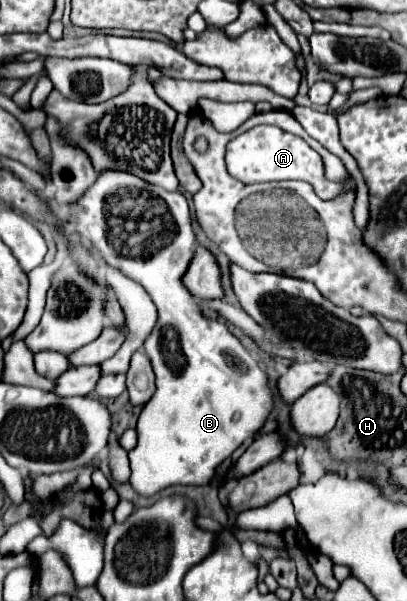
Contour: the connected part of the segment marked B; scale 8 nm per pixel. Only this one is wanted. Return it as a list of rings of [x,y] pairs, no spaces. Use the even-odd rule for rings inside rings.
[[[102,170],[94,186],[68,208],[68,222],[76,232],[100,250],[110,266],[142,284],[158,308],[158,322],[144,342],[144,352],[156,372],[156,392],[142,408],[136,426],[138,446],[128,454],[132,488],[140,496],[154,496],[172,484],[208,484],[218,466],[230,458],[238,446],[258,436],[272,412],[274,396],[258,360],[240,344],[224,322],[202,314],[202,308],[182,282],[196,248],[196,232],[184,194],[180,190],[170,192],[162,186],[142,182],[142,178],[134,178],[134,174],[126,174],[124,170]]]

